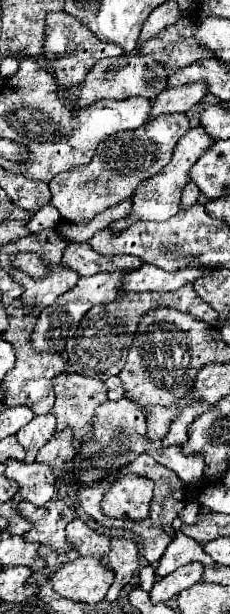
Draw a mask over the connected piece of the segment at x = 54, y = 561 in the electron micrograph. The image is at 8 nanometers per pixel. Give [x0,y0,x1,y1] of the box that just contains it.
[38,545,79,572]

